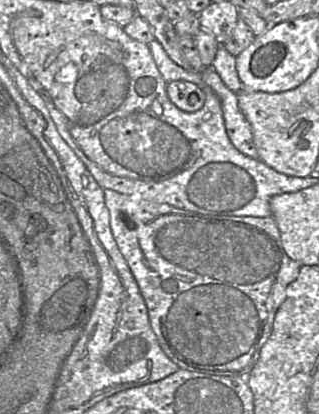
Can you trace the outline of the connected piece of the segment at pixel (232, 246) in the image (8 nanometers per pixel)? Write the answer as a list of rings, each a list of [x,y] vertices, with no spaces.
[[[103,189],[104,200],[110,216],[110,229],[114,240],[126,260],[140,289],[148,311],[151,328],[164,354],[180,369],[220,376],[246,376],[256,364],[261,348],[268,340],[275,314],[285,299],[287,287],[298,277],[301,265],[284,251],[278,226],[272,216],[230,216],[216,218],[199,215],[169,204],[157,203],[139,197]]]

